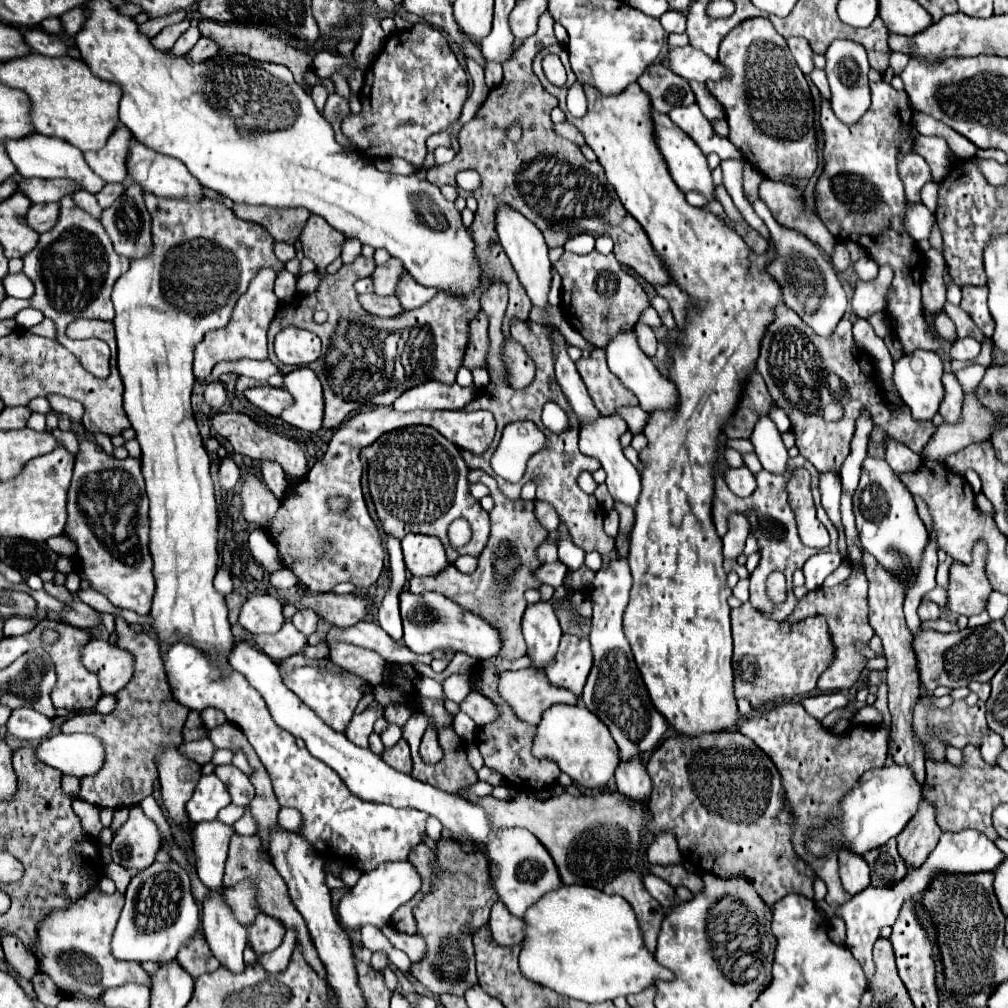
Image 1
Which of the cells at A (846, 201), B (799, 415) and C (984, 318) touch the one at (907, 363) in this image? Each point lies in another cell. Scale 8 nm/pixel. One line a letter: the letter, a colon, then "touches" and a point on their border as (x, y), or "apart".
A: touches (921, 349)
B: touches (913, 417)
C: apart

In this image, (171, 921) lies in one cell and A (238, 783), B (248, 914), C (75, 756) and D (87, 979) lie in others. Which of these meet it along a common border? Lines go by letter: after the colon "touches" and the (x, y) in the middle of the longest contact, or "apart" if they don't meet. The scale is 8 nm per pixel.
A: apart
B: apart
C: apart
D: touches (112, 938)

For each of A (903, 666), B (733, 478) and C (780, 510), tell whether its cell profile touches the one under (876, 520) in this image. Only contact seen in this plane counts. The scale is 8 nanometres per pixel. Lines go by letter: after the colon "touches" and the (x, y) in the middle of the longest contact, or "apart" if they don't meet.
A: touches (885, 569)
B: apart
C: apart

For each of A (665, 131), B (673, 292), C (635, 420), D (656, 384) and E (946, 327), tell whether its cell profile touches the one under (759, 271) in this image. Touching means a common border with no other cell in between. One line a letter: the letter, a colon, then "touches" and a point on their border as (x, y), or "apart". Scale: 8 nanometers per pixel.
A: touches (661, 155)
B: touches (687, 300)
C: touches (646, 422)
D: touches (676, 391)
E: apart

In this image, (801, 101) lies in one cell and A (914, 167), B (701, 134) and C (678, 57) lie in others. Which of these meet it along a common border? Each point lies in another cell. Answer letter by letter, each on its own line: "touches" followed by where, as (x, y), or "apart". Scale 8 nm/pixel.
A: apart
B: touches (735, 146)
C: touches (723, 77)

